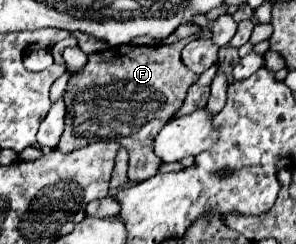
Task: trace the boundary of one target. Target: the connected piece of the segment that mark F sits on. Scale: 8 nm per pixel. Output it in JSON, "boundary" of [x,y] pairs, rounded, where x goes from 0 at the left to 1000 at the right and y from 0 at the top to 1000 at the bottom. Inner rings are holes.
{"boundary":[[[605,164],[564,189],[449,189],[449,180],[409,180],[395,197],[361,197],[355,213],[321,213],[301,230],[294,270],[247,303],[226,336],[226,369],[213,385],[226,459],[220,459],[220,541],[199,574],[193,615],[206,623],[247,623],[260,607],[280,607],[294,590],[334,582],[334,574],[389,574],[436,623],[436,738],[476,746],[530,713],[530,631],[517,615],[524,557],[551,525],[551,508],[618,434],[625,385],[645,361],[645,344],[666,336],[666,303],[632,287],[611,254],[611,205],[639,164]],[[503,508],[503,557],[470,557],[483,525]]]}

